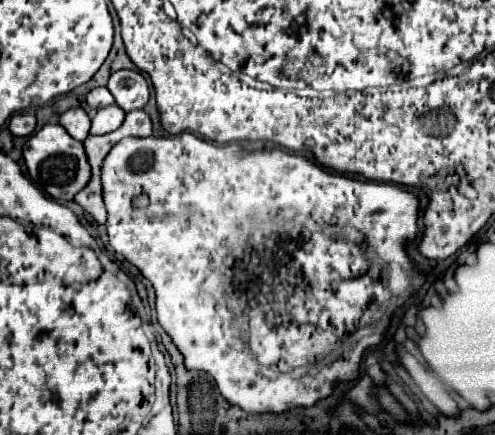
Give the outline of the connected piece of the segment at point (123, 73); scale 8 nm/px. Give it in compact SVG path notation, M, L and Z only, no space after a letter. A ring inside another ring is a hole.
M121 69L109 77L107 89L123 111L143 109L149 99L149 85L139 71Z

